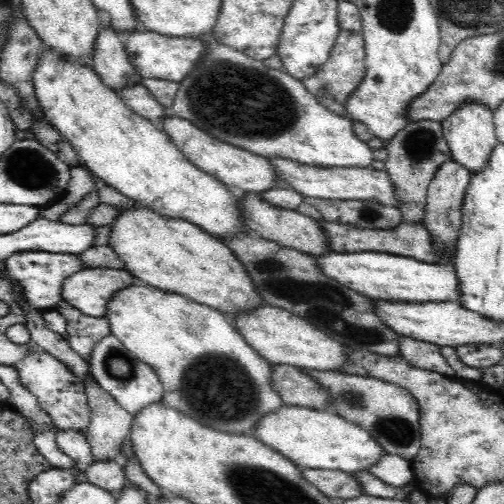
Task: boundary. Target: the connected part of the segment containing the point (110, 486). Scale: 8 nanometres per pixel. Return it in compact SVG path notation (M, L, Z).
M121 460L92 461L84 470L88 482L115 494L126 484Z

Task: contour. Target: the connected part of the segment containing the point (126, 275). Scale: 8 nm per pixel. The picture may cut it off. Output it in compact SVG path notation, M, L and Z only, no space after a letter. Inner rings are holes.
M82 268L62 284L62 300L89 317L106 316L106 304L118 290L140 284L125 268Z

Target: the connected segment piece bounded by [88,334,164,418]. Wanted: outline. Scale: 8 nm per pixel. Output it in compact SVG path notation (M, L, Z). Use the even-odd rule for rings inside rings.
M114 335L104 336L94 346L88 361L90 374L98 381L98 385L112 395L133 418L142 408L163 400L163 386L154 369L132 355Z

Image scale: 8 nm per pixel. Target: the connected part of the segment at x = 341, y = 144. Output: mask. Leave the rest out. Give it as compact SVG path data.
M202 34L198 38L206 45L204 56L190 76L179 82L169 114L189 120L196 128L222 143L236 145L266 159L281 157L321 168L367 168L375 162L373 150L354 134L350 117L327 109L307 91L301 80L286 72L268 68L263 61L220 44L211 34Z

